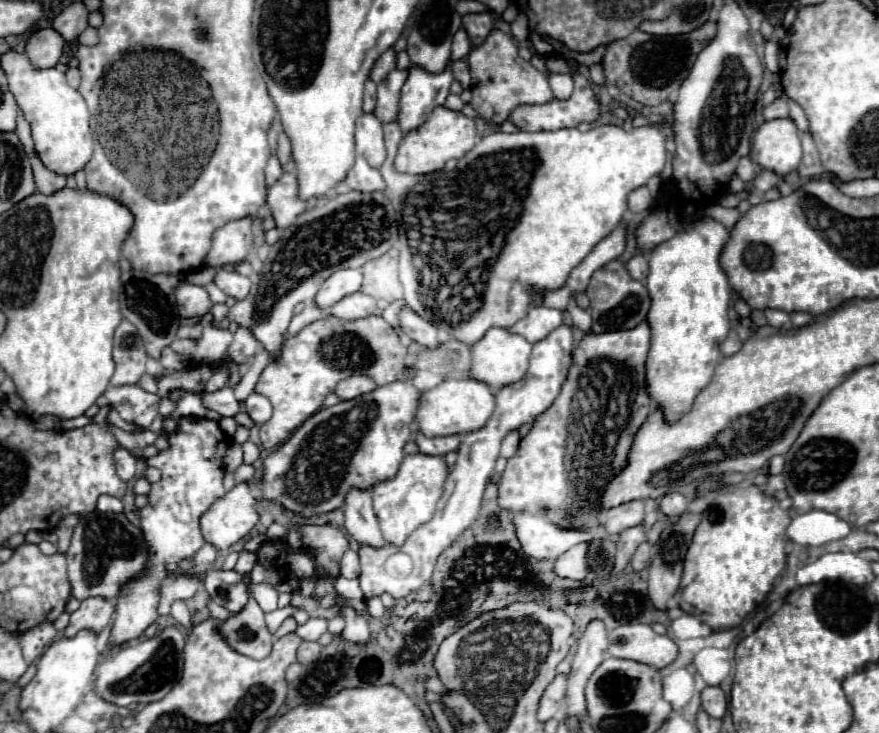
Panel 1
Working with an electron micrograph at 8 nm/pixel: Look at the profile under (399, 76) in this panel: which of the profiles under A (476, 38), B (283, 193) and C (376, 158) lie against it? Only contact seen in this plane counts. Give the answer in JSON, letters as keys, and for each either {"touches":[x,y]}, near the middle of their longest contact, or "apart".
{"A":"apart","B":"apart","C":{"touches":[377,118]}}

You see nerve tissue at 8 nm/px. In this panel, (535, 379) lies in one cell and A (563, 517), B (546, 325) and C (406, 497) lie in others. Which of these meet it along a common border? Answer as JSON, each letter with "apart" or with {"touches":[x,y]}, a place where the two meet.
{"A":{"touches":[560,388]},"B":{"touches":[549,333]},"C":{"touches":[429,519]}}

